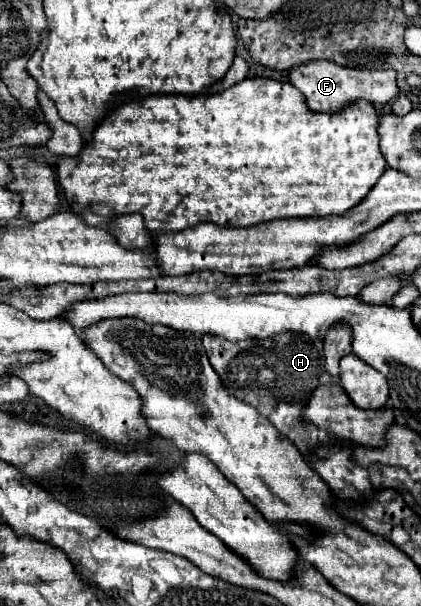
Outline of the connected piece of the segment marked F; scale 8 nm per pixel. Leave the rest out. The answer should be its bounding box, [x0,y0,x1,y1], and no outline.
[290,61,398,111]

